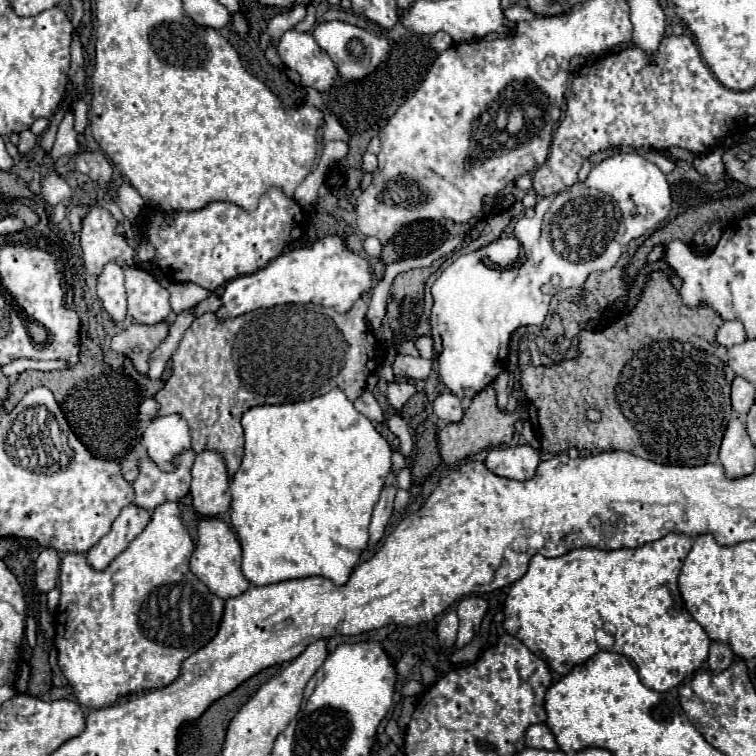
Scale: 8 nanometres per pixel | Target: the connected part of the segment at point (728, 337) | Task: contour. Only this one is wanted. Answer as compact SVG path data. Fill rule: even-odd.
M731 320L731 322L723 322L723 326L717 330L717 342L731 348L735 344L741 344L747 340L745 328L739 320Z

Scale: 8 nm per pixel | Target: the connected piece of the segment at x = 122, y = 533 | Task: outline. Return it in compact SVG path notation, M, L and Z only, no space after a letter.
M129 504L121 510L121 514L115 518L111 532L103 536L97 546L93 546L87 552L87 562L95 570L103 570L109 566L109 562L119 556L129 542L143 532L143 528L149 524L151 512L145 508L137 508L135 504Z

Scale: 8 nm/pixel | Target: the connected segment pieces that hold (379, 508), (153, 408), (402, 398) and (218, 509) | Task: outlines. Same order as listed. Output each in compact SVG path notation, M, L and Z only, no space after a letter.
M387 484L381 492L381 498L373 510L373 520L371 520L371 526L369 526L369 546L377 544L381 538L383 538L383 532L385 532L385 526L391 518L391 510L393 510L393 500L395 500L395 494L397 494L397 488L393 484Z
M151 398L151 400L145 400L145 402L139 406L139 416L137 416L137 420L139 420L139 422L149 420L149 418L153 418L155 414L157 414L157 402Z
M393 382L387 388L387 402L391 408L395 408L397 412L403 410L405 402L415 394L415 388L409 382Z
M213 450L197 454L191 474L191 496L195 512L203 518L225 514L231 504L231 492L223 456Z

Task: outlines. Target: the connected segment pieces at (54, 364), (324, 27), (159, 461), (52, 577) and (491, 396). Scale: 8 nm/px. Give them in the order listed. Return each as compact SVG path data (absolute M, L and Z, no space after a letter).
M21 358L21 360L15 360L15 362L7 364L7 366L3 366L1 370L7 376L15 376L15 374L19 374L23 370L29 370L29 368L33 368L33 370L55 370L55 368L63 368L63 366L65 366L63 360L51 360L51 362L39 360L37 362L37 360L25 360L25 358Z
M339 20L319 24L313 30L313 36L315 36L317 44L331 56L331 60L335 62L339 74L347 80L357 80L357 78L363 78L369 72L373 72L377 68L377 64L381 60L385 60L387 50L389 50L389 44L387 44L385 38L373 36L363 28L357 28L353 24L345 24L345 22L339 22Z
M169 414L153 420L143 432L147 454L161 470L173 470L171 460L179 452L191 448L189 426L179 414Z
M41 550L35 566L37 566L37 576L35 584L39 592L49 592L57 584L57 572L59 572L59 554L55 550Z
M487 386L481 394L477 394L469 406L469 410L465 412L465 416L461 418L461 422L457 424L447 424L441 432L439 432L439 452L441 452L441 458L445 460L445 464L453 466L457 464L459 460L467 458L467 456L473 456L485 448L491 448L491 446L499 446L499 444L505 444L513 438L513 432L515 432L515 422L517 420L525 420L527 414L523 408L517 408L513 412L503 412L497 408L497 394L495 394L495 388Z

